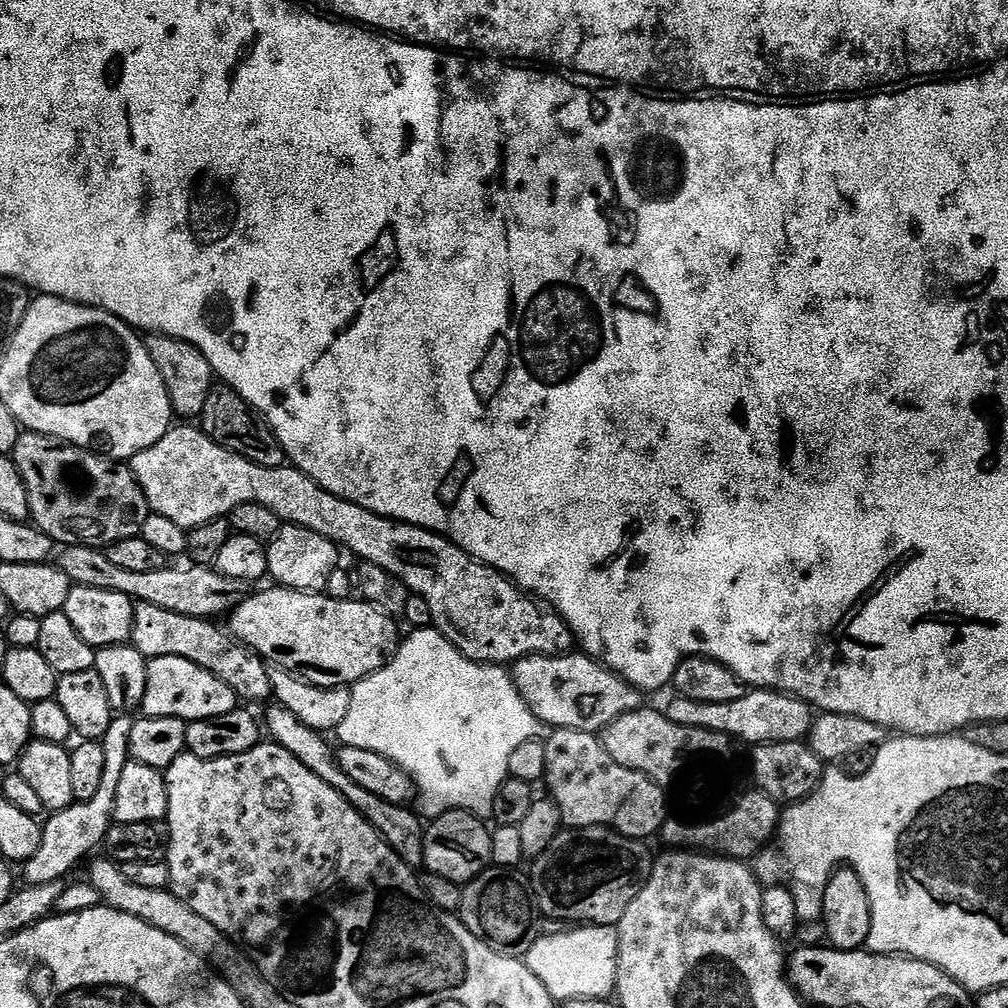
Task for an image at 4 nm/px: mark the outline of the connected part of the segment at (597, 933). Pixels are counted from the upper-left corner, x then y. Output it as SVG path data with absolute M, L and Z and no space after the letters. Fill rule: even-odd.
M607 924L572 926L564 933L537 935L522 959L534 978L538 978L538 982L542 982L558 1002L602 1000L615 993L618 938L615 927Z

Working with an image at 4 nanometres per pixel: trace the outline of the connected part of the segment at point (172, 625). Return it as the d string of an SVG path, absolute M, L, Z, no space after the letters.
M136 604L134 614L134 630L130 641L133 648L149 658L186 658L202 670L210 670L214 678L222 678L230 690L234 690L237 701L249 700L252 704L260 704L263 700L273 699L270 686L270 667L268 661L257 654L253 648L247 648L241 640L237 640L231 632L220 628L219 623L199 616L183 616L170 610L162 610L162 606L153 604Z

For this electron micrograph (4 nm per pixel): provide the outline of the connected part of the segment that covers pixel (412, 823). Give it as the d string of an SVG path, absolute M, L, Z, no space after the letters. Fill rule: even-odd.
M273 703L271 707L272 709L262 716L262 720L266 725L267 735L268 732L272 735L269 737L274 743L290 750L290 754L294 754L294 758L298 758L298 762L302 762L306 770L318 774L318 778L322 778L326 786L334 786L334 790L338 790L338 794L342 794L342 798L346 798L346 802L350 802L350 806L354 806L354 810L358 810L358 814L362 814L362 818L366 818L366 822L374 826L376 833L388 843L390 850L398 854L398 858L402 858L402 862L406 862L414 870L419 869L424 862L426 831L421 817L411 807L391 804L378 798L378 794L370 794L370 790L362 790L358 782L353 782L351 778L346 778L346 774L342 774L342 766L338 766L336 752L328 745L329 737L325 733L310 730L306 722L298 722L297 716L290 714L290 710L286 710L280 704Z

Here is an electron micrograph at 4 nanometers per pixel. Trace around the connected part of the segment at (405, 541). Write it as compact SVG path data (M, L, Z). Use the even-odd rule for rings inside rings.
M184 427L188 428L169 428L162 439L150 446L150 450L142 450L142 454L132 457L130 461L132 473L149 509L162 514L162 518L170 518L177 526L191 530L211 520L226 518L246 502L261 504L266 506L266 510L274 510L276 517L284 524L297 524L306 530L314 530L314 534L322 534L322 538L339 546L345 553L353 552L357 561L382 566L382 570L402 581L411 595L426 598L434 627L466 658L477 660L480 664L511 666L527 656L563 656L573 651L572 631L557 612L517 588L507 576L467 556L446 537L413 524L404 524L401 520L379 516L354 502L346 502L346 498L330 494L306 473L291 466L258 466L218 446L218 442L211 440L199 427Z

